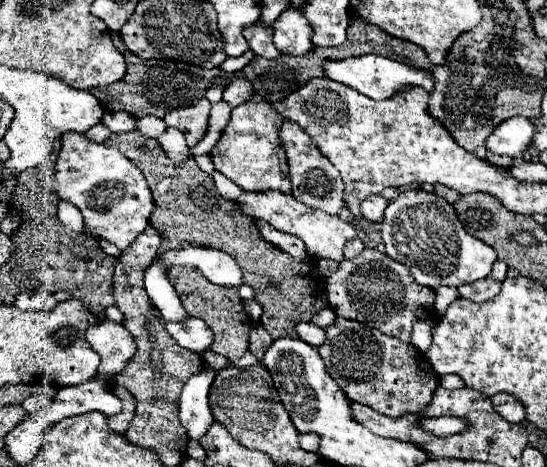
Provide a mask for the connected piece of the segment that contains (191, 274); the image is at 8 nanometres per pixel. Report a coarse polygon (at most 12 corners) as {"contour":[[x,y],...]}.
{"contour":[[169,267],[191,317],[215,333],[211,351],[229,361],[249,349],[251,323],[239,291],[199,269]]}

